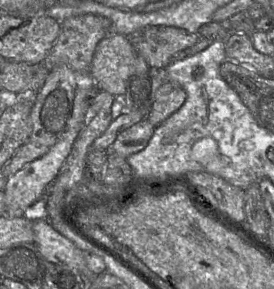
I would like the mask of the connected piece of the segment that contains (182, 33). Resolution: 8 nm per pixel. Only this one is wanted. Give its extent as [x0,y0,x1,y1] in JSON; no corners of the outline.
[127,26,200,69]

